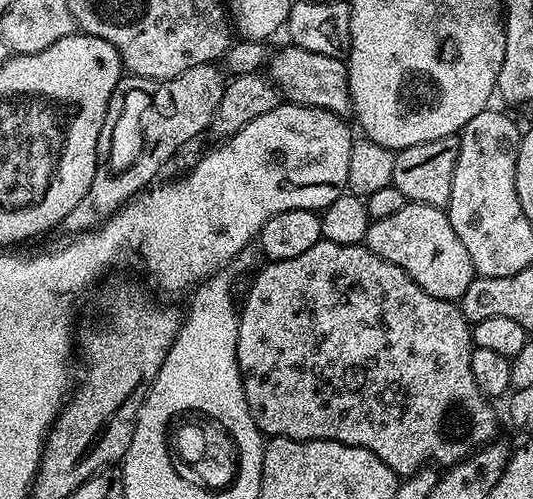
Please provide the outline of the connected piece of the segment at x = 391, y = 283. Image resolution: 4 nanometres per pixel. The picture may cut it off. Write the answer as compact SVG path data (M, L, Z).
M319 240L315 243L315 247L303 251L303 255L295 255L295 259L283 259L282 261L269 261L257 273L257 278L253 281L253 286L249 289L249 294L245 297L245 305L239 309L239 339L237 340L237 362L241 368L241 378L243 379L243 391L247 395L247 407L251 411L251 415L255 419L255 423L261 429L262 434L266 438L271 437L290 437L296 441L338 441L344 445L354 445L355 447L363 447L367 451L371 451L379 459L383 459L383 463L387 463L387 467L391 467L391 471L397 474L398 478L404 479L412 477L419 470L429 467L448 467L457 465L460 461L465 461L471 453L476 453L478 449L484 448L494 440L493 437L497 433L497 413L493 410L494 402L483 395L483 391L479 391L479 383L475 383L475 375L471 375L471 355L474 351L473 331L471 322L461 314L460 304L448 301L447 299L439 299L435 295L429 295L427 291L423 291L423 287L419 287L419 283L415 283L415 279L411 279L411 275L407 275L407 271L403 271L403 267L395 267L395 263L387 263L387 259L383 259L379 255L375 255L364 244L344 245L343 243L331 243L327 240Z

